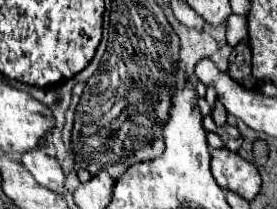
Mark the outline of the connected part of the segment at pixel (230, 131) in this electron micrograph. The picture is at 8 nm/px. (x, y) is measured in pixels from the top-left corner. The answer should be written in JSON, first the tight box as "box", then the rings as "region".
{"box":[212,124,242,152],"region":[[[224,124],[224,126],[214,126],[212,130],[220,136],[220,140],[224,142],[224,146],[230,148],[232,152],[236,152],[236,150],[240,148],[240,144],[242,144],[242,136],[240,136],[240,132],[238,132],[234,126]]]}

